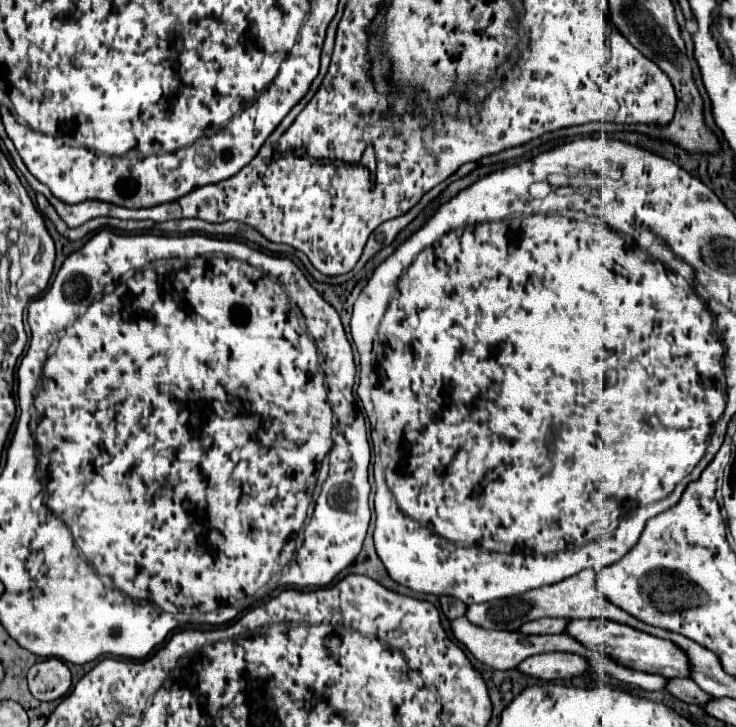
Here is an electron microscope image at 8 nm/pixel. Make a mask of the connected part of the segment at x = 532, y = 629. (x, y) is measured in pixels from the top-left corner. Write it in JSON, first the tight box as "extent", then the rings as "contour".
{"extent":[519,618,567,636],"contour":[[[541,618],[541,620],[531,620],[527,624],[523,624],[519,628],[521,634],[533,636],[533,634],[561,634],[563,626],[567,622],[563,622],[563,618]]]}

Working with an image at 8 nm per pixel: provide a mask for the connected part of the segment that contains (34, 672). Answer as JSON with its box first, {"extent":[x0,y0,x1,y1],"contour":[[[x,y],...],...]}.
{"extent":[27,658,71,702],"contour":[[[49,658],[35,664],[29,670],[27,680],[29,680],[29,690],[37,700],[51,702],[65,696],[65,692],[69,690],[71,672],[65,666],[65,662],[57,658]]]}

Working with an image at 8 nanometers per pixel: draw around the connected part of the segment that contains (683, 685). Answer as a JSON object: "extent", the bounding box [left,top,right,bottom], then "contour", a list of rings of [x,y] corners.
{"extent":[665,678,711,706],"contour":[[[671,678],[667,680],[665,690],[669,694],[673,694],[675,698],[683,700],[683,702],[693,702],[703,706],[707,700],[711,700],[711,696],[707,696],[703,690],[699,690],[699,686],[695,682],[689,682],[687,678]]]}

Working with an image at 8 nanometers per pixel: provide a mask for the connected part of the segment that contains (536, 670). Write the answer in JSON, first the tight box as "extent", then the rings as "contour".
{"extent":[517,652,587,682],"contour":[[[551,652],[551,654],[537,654],[527,658],[517,666],[517,670],[541,682],[551,682],[551,680],[567,680],[583,674],[587,670],[587,662],[575,654]]]}

